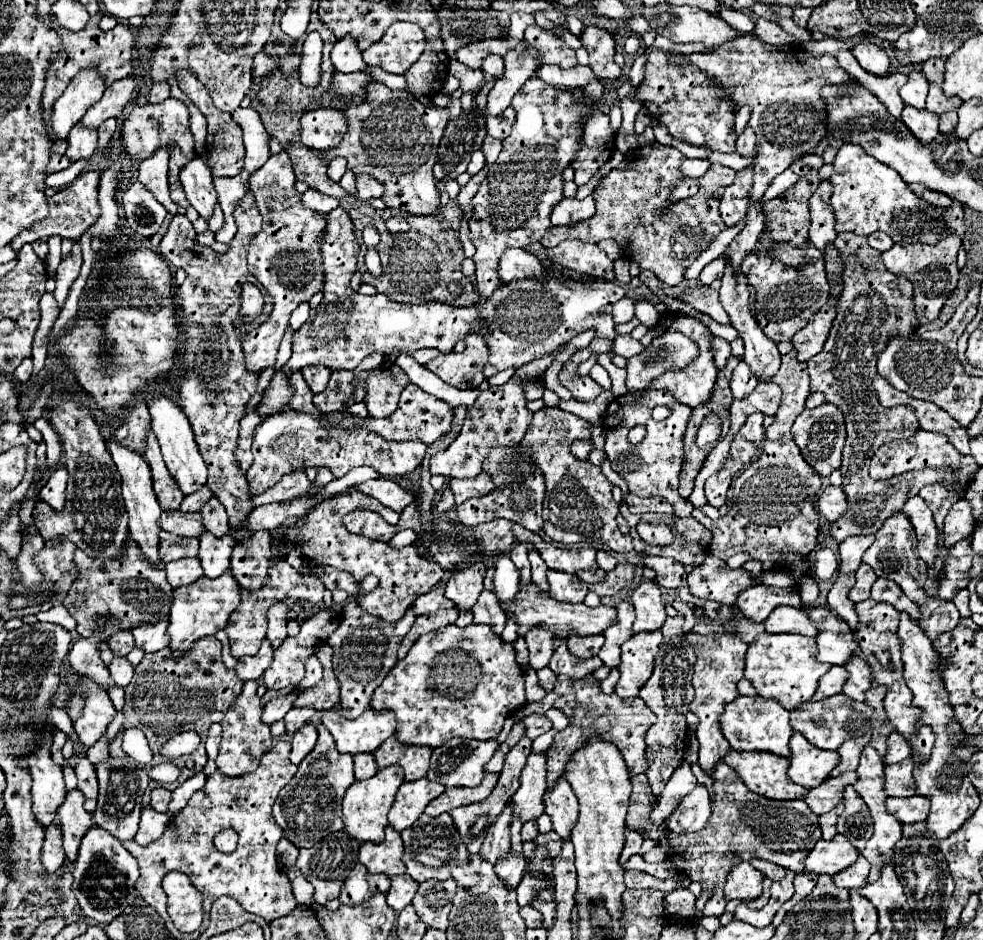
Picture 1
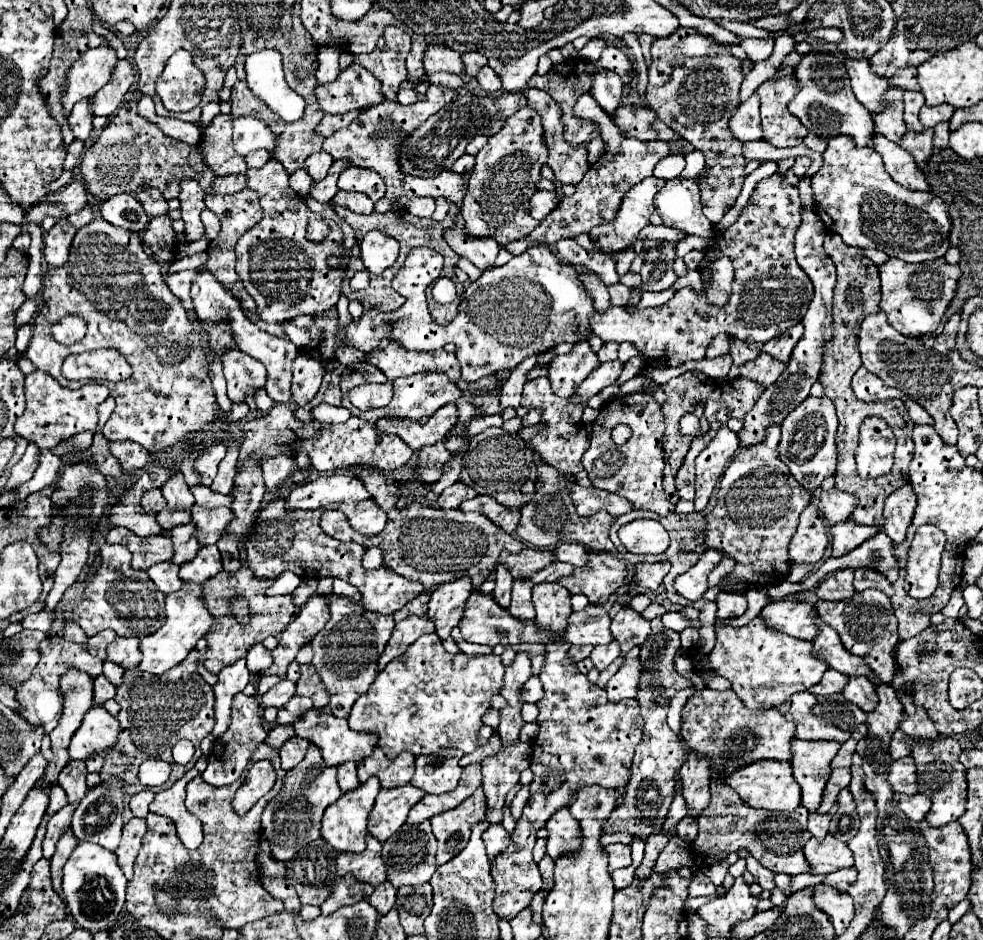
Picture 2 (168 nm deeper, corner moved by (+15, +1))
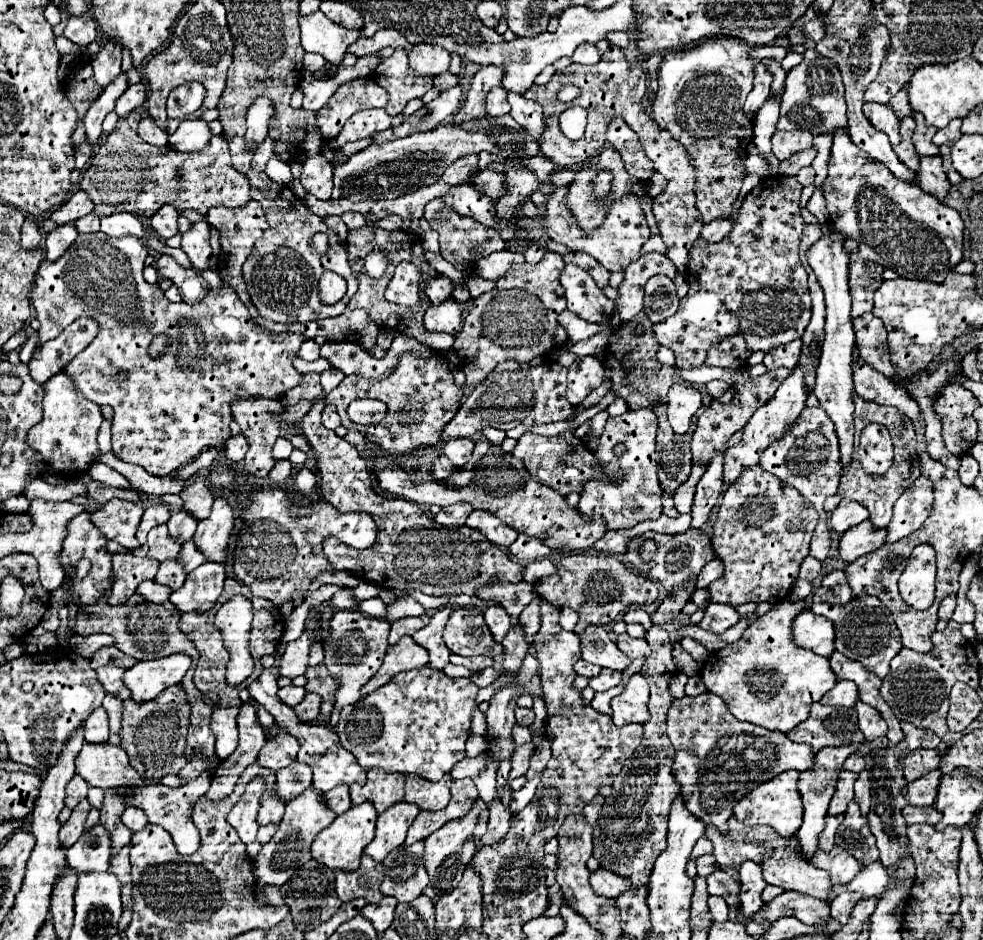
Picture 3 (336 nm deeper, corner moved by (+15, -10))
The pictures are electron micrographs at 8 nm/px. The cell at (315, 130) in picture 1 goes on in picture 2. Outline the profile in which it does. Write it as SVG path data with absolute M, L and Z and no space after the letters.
M352 110L352 112L342 114L342 116L340 116L340 114L338 114L338 116L326 114L316 130L318 130L318 134L322 134L324 138L328 138L328 136L332 136L336 130L346 128L350 122L354 122L354 120L356 120L356 114L360 114L360 110Z

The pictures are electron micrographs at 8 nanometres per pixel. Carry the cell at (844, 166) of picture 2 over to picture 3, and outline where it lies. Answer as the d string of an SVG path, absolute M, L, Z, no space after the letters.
M834 133L832 155L828 161L828 177L822 187L830 225L844 237L858 241L858 253L864 261L880 263L882 267L892 269L900 277L908 279L928 279L934 283L944 281L944 277L952 271L952 267L962 259L962 219L960 215L924 193L916 183L908 185L904 181L896 181L892 173L878 161L872 161L862 149L858 149L848 133Z

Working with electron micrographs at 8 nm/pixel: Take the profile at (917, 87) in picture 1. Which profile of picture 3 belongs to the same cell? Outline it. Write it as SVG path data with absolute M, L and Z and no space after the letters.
M914 113L914 121L916 121L916 131L912 135L912 143L914 143L916 151L918 151L918 155L938 155L938 147L932 143L932 135L938 129L928 127L920 113Z

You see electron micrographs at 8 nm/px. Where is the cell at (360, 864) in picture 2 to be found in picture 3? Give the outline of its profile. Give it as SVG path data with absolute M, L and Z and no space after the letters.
M362 855L362 865L356 871L336 871L336 895L344 903L358 897L364 897L368 903L376 903L384 897L378 889L382 879L382 863Z

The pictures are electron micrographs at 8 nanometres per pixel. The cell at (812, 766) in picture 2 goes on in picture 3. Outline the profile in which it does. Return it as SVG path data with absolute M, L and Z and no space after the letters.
M846 745L846 747L824 747L814 755L814 765L812 769L806 769L800 773L798 779L798 791L802 795L802 803L804 803L804 823L798 829L796 837L800 841L800 851L804 853L804 857L812 857L812 853L818 849L816 841L818 841L818 833L824 829L824 819L828 813L828 803L834 795L836 789L836 781L838 781L838 773L842 771L842 763L846 761L846 757L850 753L854 753L858 749L858 745Z

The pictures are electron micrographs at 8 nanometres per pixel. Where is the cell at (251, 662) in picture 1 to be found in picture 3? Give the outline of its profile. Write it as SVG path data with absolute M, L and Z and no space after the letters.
M238 707L214 709L212 711L212 731L216 735L216 755L226 759L238 745L238 729L236 729L236 713Z

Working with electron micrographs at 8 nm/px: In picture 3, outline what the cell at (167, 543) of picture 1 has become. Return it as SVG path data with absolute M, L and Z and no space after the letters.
M114 553L112 565L116 575L116 581L112 585L112 597L110 597L112 605L128 601L142 581L156 577L156 571L160 567L156 559L152 557L142 559L132 553Z

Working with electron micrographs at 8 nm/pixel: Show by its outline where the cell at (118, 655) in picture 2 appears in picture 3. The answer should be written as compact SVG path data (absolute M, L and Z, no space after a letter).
M102 665L102 667L96 669L98 681L104 685L104 689L108 693L116 693L120 699L128 699L128 695L130 695L130 689L122 681L124 671L126 669L118 667L118 665Z

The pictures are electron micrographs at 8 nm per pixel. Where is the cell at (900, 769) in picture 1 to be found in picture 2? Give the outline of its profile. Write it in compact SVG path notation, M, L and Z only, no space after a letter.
M912 756L900 758L890 766L890 774L888 774L888 782L892 784L894 792L900 794L918 794L916 788L916 764Z

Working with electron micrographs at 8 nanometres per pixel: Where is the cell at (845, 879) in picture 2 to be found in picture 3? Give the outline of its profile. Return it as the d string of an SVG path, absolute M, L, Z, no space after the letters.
M842 893L836 899L830 901L830 909L832 909L832 917L838 919L840 923L848 921L848 915L852 911L852 905L856 905L856 901L860 901L860 893Z

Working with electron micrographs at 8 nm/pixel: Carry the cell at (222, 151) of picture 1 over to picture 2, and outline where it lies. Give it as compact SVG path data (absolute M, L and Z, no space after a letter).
M216 116L202 136L206 164L218 176L248 170L244 156L238 156L232 146L232 120L232 116Z

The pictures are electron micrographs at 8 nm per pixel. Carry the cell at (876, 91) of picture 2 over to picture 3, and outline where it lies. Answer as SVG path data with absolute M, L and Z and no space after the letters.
M864 103L864 115L868 117L868 121L872 121L872 125L876 125L876 129L884 131L890 137L890 143L896 145L900 143L900 121L894 115L894 109L890 105L884 103Z

